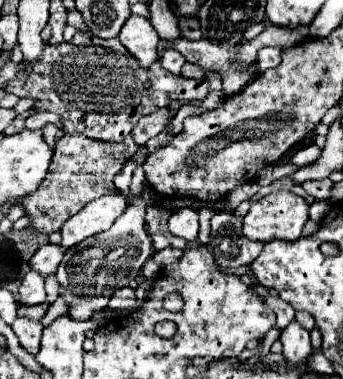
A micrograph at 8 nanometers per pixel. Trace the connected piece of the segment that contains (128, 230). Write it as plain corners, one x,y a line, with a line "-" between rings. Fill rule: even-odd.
136,196
132,198
128,212
124,212
110,230
100,232
98,236
90,236
90,240
68,248
58,266
58,282
60,294
70,306
68,314
74,316
74,320
88,320
92,312
104,310
114,290
128,286
138,276
144,262
154,254
152,238
144,226
144,210
146,202
142,200
142,196
-
100,248
104,248
104,256
100,256

